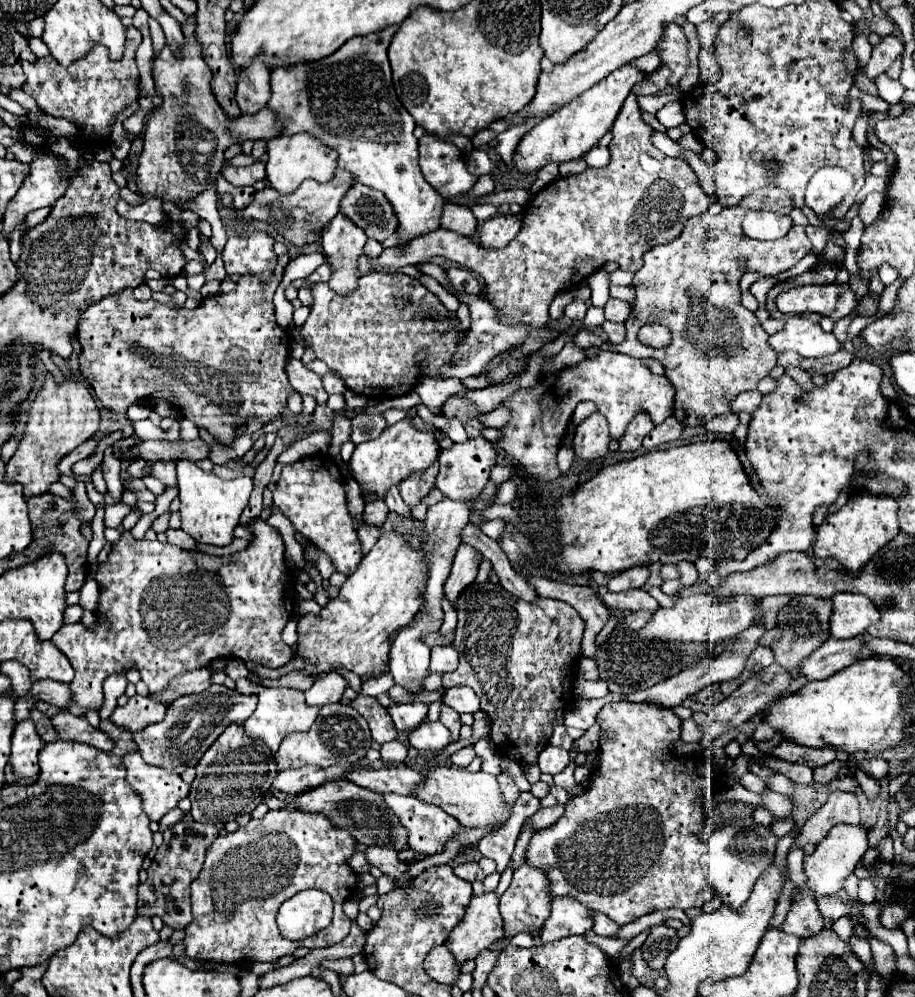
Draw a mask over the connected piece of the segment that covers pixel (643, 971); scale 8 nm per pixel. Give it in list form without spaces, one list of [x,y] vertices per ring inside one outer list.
[[[637,948],[633,954],[631,954],[631,974],[637,978],[637,980],[645,980],[649,974],[655,974],[647,964],[645,964],[645,960],[641,958],[641,948]]]

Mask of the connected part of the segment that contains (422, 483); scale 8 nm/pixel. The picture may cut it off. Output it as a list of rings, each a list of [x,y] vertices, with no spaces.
[[[437,462],[427,472],[423,472],[423,476],[411,476],[411,480],[403,480],[403,484],[399,484],[401,498],[409,508],[421,504],[421,500],[431,492],[431,488],[435,486],[435,472]]]

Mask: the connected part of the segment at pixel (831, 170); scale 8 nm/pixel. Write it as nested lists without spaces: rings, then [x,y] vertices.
[[[824,167],[811,178],[805,190],[805,204],[815,212],[823,222],[821,226],[828,230],[846,232],[849,230],[847,220],[827,216],[831,208],[840,203],[854,185],[853,176],[839,167]]]

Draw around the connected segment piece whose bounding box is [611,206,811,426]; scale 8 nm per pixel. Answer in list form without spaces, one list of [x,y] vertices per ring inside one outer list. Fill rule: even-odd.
[[[741,206],[725,208],[717,216],[705,212],[685,224],[679,240],[647,252],[643,268],[635,272],[631,284],[637,298],[625,322],[625,340],[611,344],[613,352],[657,358],[665,366],[665,376],[677,390],[673,416],[683,426],[705,426],[717,416],[731,414],[731,400],[741,392],[755,390],[759,380],[777,366],[775,352],[767,348],[769,334],[761,328],[757,316],[741,306],[739,280],[743,272],[737,266],[737,258],[747,258],[749,270],[771,276],[793,268],[811,250],[803,226],[793,224],[787,236],[765,242],[745,236],[741,230],[743,216],[745,210]],[[653,322],[673,332],[671,346],[653,350],[637,342],[637,330]]]

